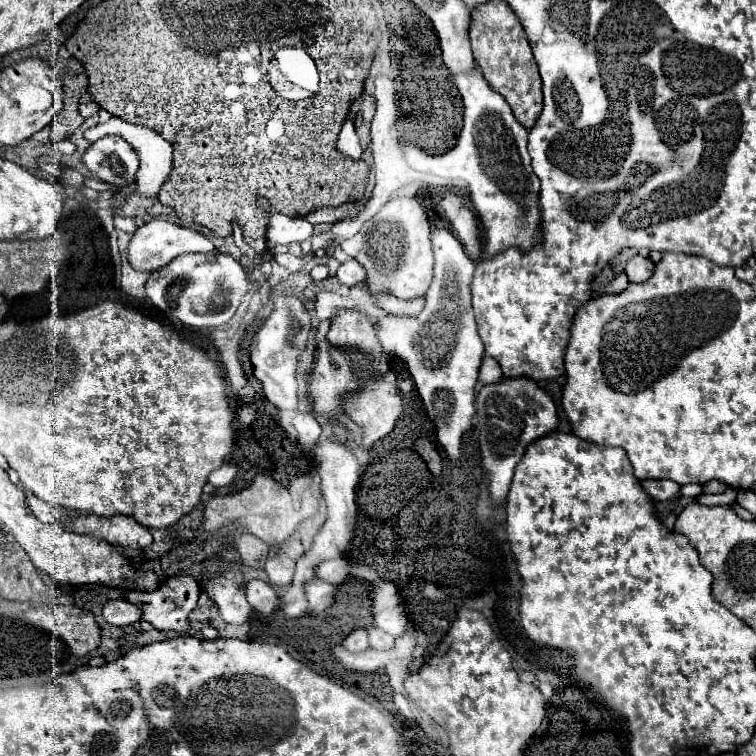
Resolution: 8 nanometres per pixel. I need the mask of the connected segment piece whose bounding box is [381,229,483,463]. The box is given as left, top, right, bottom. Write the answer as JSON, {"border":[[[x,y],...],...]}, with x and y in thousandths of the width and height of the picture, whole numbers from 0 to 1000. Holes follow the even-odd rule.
{"border":[[[591,303],[570,308],[575,335],[575,366],[567,380],[562,409],[546,425],[525,427],[525,448],[507,443],[512,464],[525,470],[546,499],[560,538],[575,562],[575,583],[583,589],[594,610],[604,612],[610,604],[610,578],[623,565],[628,549],[628,507],[639,478],[639,451],[631,440],[623,411],[620,374],[628,358],[626,345],[610,329],[610,321]],[[538,435],[538,438],[536,438]]]}

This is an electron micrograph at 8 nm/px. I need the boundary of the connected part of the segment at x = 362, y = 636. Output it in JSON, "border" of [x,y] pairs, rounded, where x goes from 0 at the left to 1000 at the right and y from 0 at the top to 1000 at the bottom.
{"border":[[[470,832],[470,835],[464,835],[464,837],[451,848],[451,853],[454,853],[459,861],[464,861],[464,864],[488,858],[488,851],[485,851],[485,835],[483,835],[483,832]]]}

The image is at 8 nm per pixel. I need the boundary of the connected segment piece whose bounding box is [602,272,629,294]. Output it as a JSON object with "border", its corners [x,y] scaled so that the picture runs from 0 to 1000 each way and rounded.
{"border":[[[825,360],[819,361],[808,374],[798,381],[796,386],[802,389],[820,388],[829,381],[831,374],[829,364]]]}

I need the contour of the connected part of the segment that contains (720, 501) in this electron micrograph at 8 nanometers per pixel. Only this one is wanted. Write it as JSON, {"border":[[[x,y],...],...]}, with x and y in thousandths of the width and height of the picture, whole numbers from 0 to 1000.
{"border":[[[964,644],[959,652],[951,652],[951,655],[925,655],[922,665],[930,665],[930,668],[967,668],[967,665],[972,665],[972,657],[975,657],[975,649]]]}

